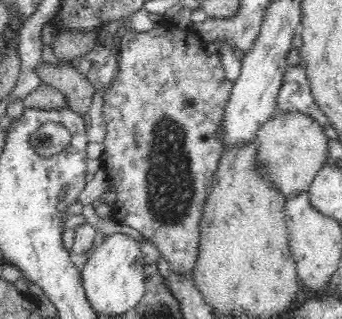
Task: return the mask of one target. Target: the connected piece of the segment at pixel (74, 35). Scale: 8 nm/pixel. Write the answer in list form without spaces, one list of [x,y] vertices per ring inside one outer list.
[[[61,30],[52,44],[53,54],[60,61],[71,61],[88,54],[101,39],[101,30],[78,32],[78,30]]]

